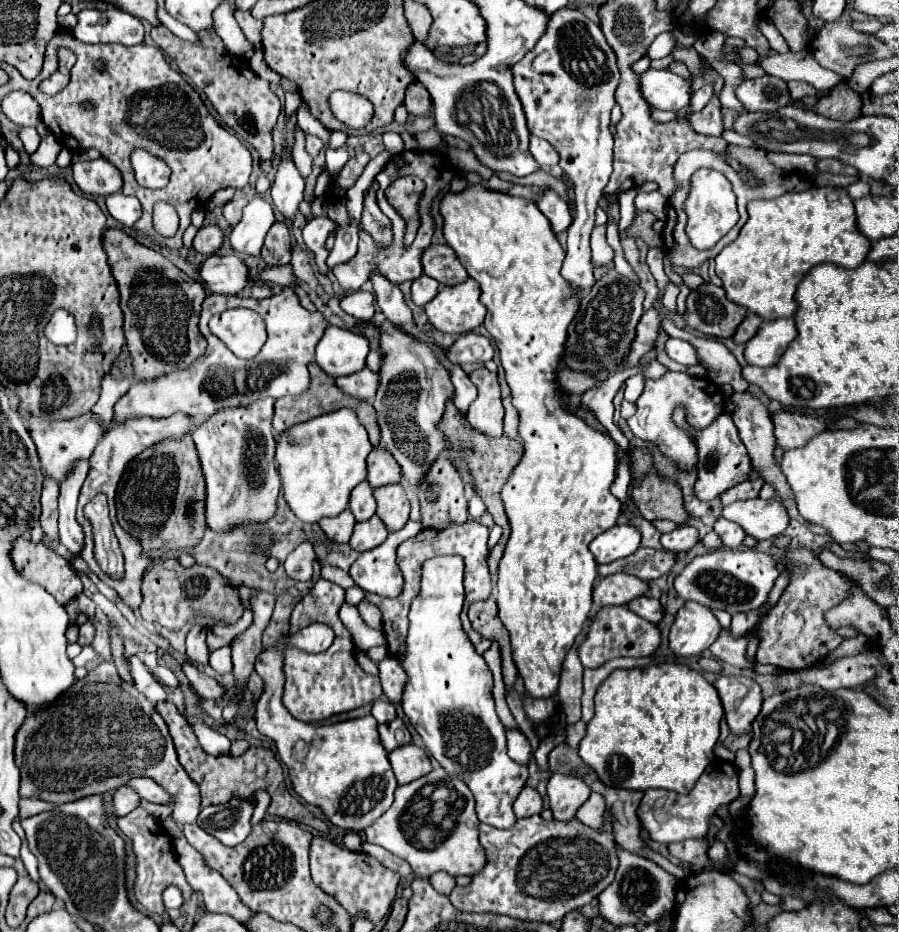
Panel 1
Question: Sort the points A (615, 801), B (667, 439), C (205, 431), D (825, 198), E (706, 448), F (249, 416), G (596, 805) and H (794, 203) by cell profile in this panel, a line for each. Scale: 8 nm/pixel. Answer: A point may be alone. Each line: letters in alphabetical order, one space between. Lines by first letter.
A
B
C F
D H
E
G

